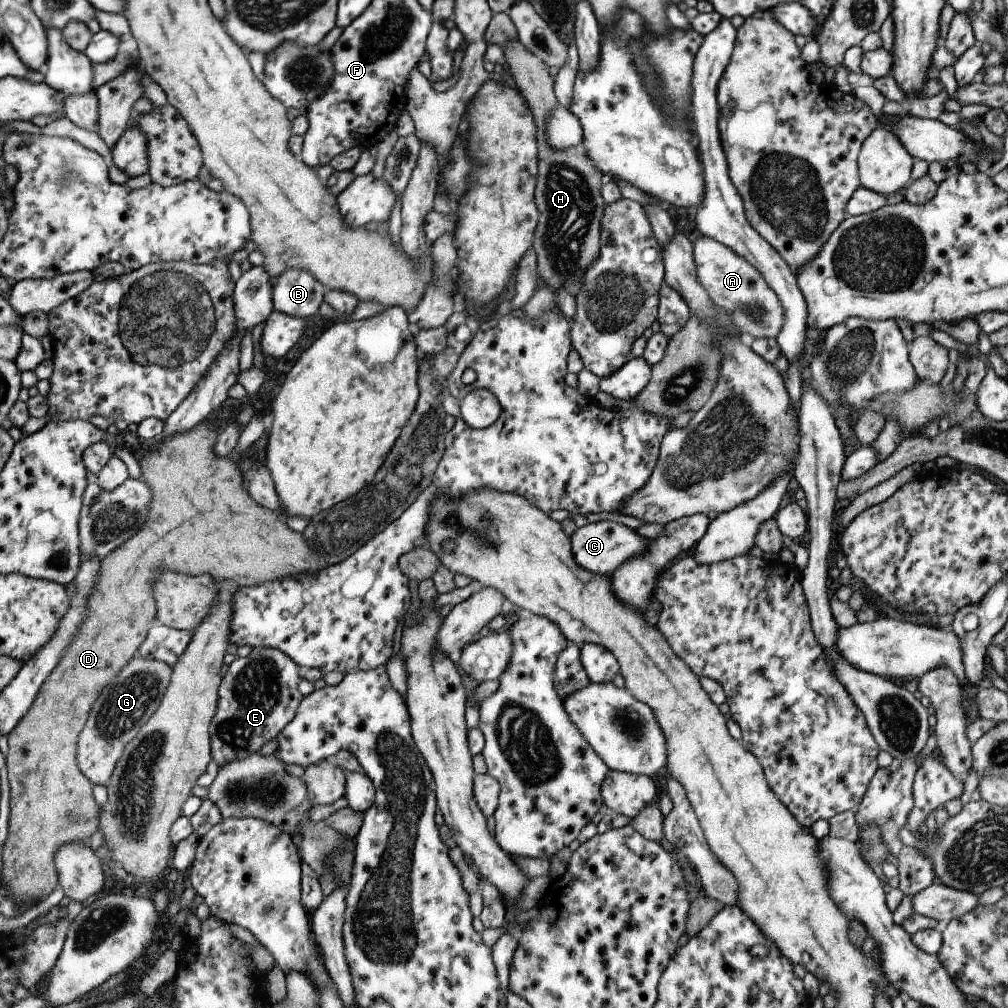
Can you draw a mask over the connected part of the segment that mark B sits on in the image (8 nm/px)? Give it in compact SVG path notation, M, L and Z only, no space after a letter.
M287 268L273 280L270 291L273 311L303 319L317 312L326 289L309 272Z

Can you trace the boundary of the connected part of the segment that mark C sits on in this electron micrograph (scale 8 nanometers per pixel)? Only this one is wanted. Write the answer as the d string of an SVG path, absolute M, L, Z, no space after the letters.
M600 520L579 527L571 533L570 547L573 553L573 560L577 566L596 575L608 576L615 568L619 568L625 560L645 554L647 538L639 536L633 529L624 525Z

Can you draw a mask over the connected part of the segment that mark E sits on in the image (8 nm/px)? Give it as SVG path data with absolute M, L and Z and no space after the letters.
M271 647L251 648L245 658L234 659L228 665L220 678L216 710L209 726L211 759L218 768L232 759L255 754L283 730L303 697L297 688L299 679L300 668Z

